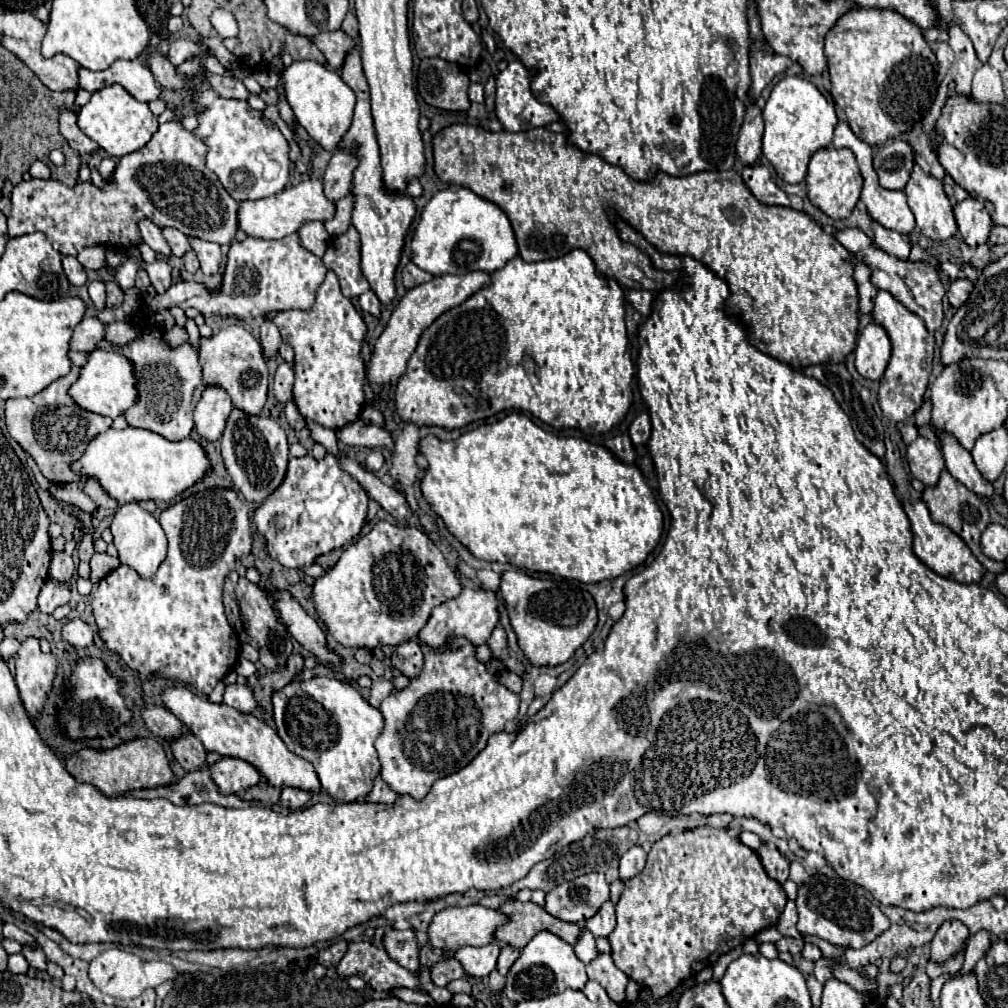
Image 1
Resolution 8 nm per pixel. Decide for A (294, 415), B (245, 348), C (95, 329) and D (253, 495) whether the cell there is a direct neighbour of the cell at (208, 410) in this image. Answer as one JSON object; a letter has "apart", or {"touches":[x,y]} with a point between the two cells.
{"A":"apart","B":{"touches":[225,390]},"C":"apart","D":{"touches":[225,424]}}

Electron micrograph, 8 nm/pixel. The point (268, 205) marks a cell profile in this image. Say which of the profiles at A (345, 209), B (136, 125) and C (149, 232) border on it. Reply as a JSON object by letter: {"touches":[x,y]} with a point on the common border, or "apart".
{"A":{"touches":[333,215]},"B":"apart","C":"apart"}

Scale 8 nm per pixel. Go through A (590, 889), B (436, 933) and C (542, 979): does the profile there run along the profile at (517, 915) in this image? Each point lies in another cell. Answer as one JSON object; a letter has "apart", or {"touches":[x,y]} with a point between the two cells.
{"A":{"touches":[559,918]},"B":{"touches":[500,924]},"C":{"touches":[549,932]}}

